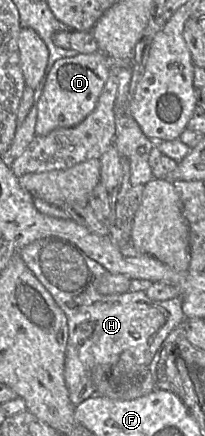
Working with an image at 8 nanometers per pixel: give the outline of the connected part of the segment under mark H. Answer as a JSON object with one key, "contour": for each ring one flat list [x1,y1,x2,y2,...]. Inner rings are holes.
{"contour":[[53,237,40,239,20,249,18,254,67,317,69,335,64,377,74,406,96,394,92,378,92,371,95,366,114,365,123,352,131,354,141,366,151,365,167,336,186,319,182,310,183,300,181,296,162,301,150,299,145,291,128,291,115,295,99,293,95,287,95,281,106,270,78,247,65,240]]}

